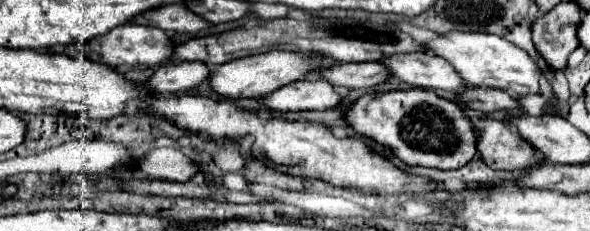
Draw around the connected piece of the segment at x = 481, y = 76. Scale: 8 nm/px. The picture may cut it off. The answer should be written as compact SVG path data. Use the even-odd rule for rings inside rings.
M447 33L435 41L429 41L427 51L445 57L457 71L461 71L461 77L465 77L469 85L509 89L517 97L539 93L539 65L529 57L527 51L503 37L489 33Z

